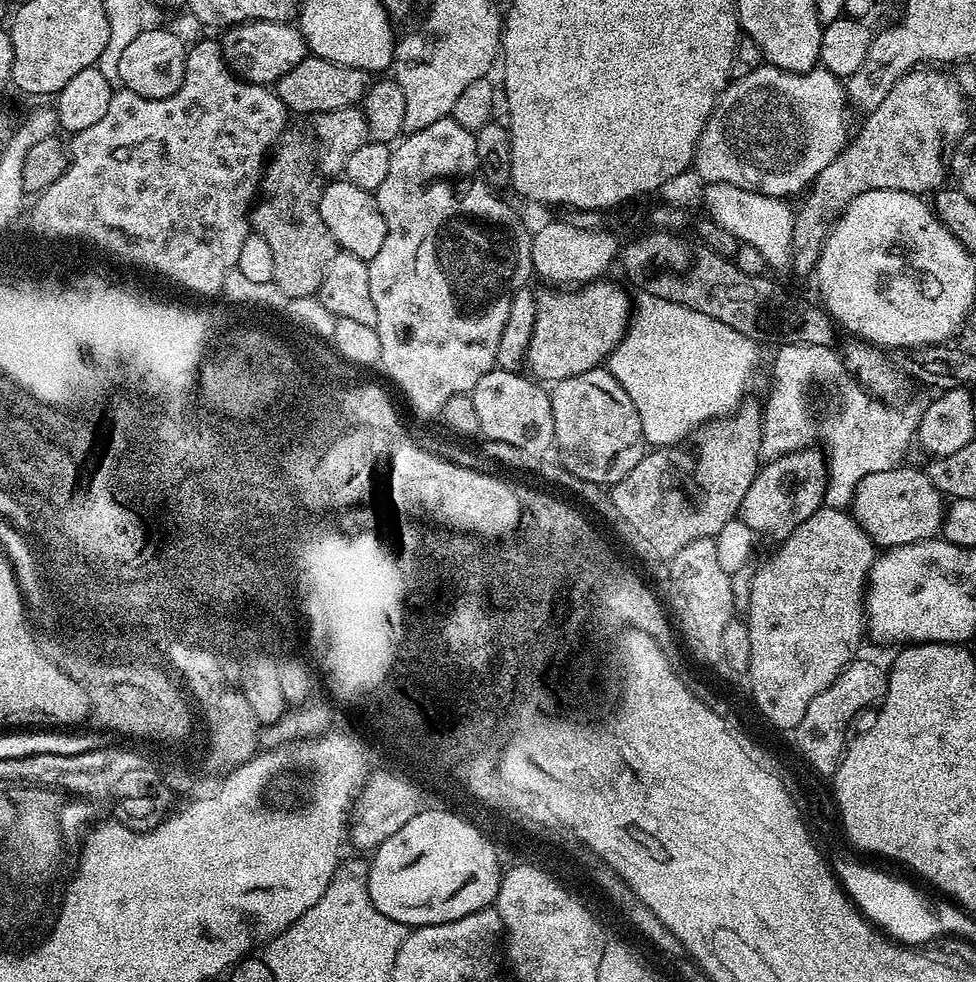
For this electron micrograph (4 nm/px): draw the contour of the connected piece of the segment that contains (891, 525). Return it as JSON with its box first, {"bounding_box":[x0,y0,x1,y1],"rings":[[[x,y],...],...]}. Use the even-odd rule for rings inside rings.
{"bounding_box":[852,467,946,550],"rings":[[[904,467],[866,474],[852,495],[852,516],[880,550],[933,539],[944,522],[946,500],[934,482],[930,482],[927,471]]]}

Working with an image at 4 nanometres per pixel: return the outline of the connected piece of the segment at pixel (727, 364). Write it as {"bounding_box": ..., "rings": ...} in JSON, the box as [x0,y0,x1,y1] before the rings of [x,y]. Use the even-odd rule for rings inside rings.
{"bounding_box":[606,294,760,445],"rings":[[[640,294],[637,297],[628,331],[618,347],[608,355],[606,367],[626,390],[626,394],[630,394],[630,402],[634,402],[638,410],[644,439],[649,445],[676,444],[684,439],[687,441],[701,424],[719,420],[721,416],[735,412],[745,403],[744,391],[760,364],[760,348],[753,337],[742,334],[726,326],[726,322],[718,322],[698,310],[657,296]]]}

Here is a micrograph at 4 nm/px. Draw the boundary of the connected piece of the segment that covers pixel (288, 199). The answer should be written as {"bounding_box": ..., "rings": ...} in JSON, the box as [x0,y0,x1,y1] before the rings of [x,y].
{"bounding_box":[250,131,338,298],"rings":[[[285,131],[267,161],[262,177],[262,195],[250,212],[250,224],[255,235],[266,238],[270,250],[274,253],[272,282],[278,285],[285,298],[315,297],[320,291],[322,274],[326,274],[326,266],[330,266],[330,258],[334,258],[338,251],[334,234],[330,234],[320,213],[322,173],[318,167],[317,149],[310,136],[309,140],[304,132]]]}

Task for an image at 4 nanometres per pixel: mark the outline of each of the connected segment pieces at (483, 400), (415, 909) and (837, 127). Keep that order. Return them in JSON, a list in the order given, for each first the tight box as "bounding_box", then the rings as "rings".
[{"bounding_box":[470,366,556,458],"rings":[[[497,366],[478,378],[478,386],[472,388],[470,395],[474,410],[478,413],[480,436],[483,439],[497,440],[512,450],[520,444],[520,447],[527,449],[528,455],[541,458],[548,451],[553,451],[556,443],[552,397],[547,387],[541,386],[527,375],[519,376],[520,374],[519,371]]]},{"bounding_box":[368,807,496,928],"rings":[[[425,807],[417,812],[398,834],[390,834],[371,853],[368,866],[368,893],[372,904],[386,918],[405,926],[421,928],[427,924],[454,922],[492,906],[492,892],[496,892],[496,856],[488,848],[489,837],[480,833],[463,815],[455,811],[444,811]]]},{"bounding_box":[694,66,850,198],"rings":[[[771,66],[758,67],[750,74],[733,79],[725,88],[724,93],[720,95],[720,100],[716,103],[716,108],[710,114],[700,135],[700,141],[696,147],[694,172],[697,172],[708,184],[733,184],[739,188],[745,188],[751,192],[761,192],[767,196],[792,198],[788,196],[794,195],[795,192],[803,193],[818,178],[818,174],[822,174],[822,170],[826,170],[826,166],[830,166],[830,162],[834,162],[834,158],[838,158],[838,154],[848,145],[850,139],[848,108],[850,109],[850,101],[841,77],[830,74],[824,68],[817,66],[808,72],[787,72]]]}]

